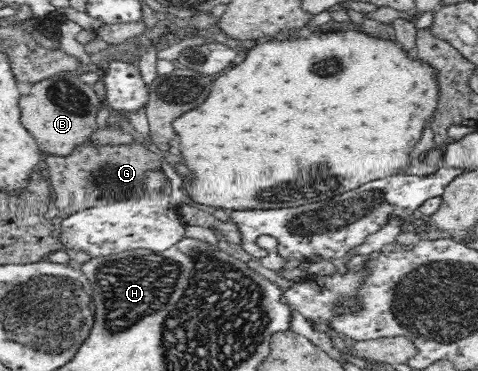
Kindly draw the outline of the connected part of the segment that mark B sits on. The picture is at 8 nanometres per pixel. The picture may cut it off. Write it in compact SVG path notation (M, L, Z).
M73 74L41 81L30 89L28 95L22 95L19 99L22 126L34 137L42 152L58 155L69 154L79 143L90 139L100 129L98 111L101 106L100 97L94 91L94 86L84 83Z

